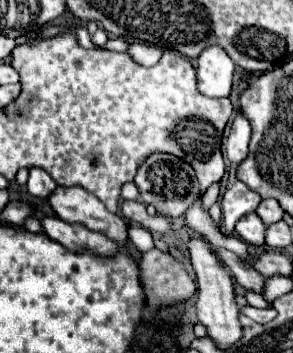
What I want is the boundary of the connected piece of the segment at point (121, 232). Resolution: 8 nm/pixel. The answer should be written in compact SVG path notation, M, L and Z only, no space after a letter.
M56 188L48 202L58 214L58 218L100 232L116 244L124 246L128 242L126 222L118 214L108 212L104 204L96 200L96 196L84 192L82 188Z

